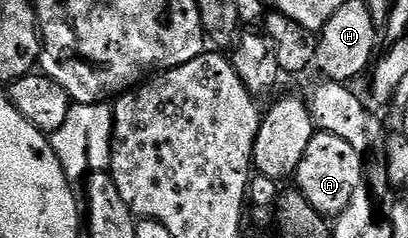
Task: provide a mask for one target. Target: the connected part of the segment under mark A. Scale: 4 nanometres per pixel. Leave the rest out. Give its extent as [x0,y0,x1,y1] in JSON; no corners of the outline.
[296,131,364,219]

